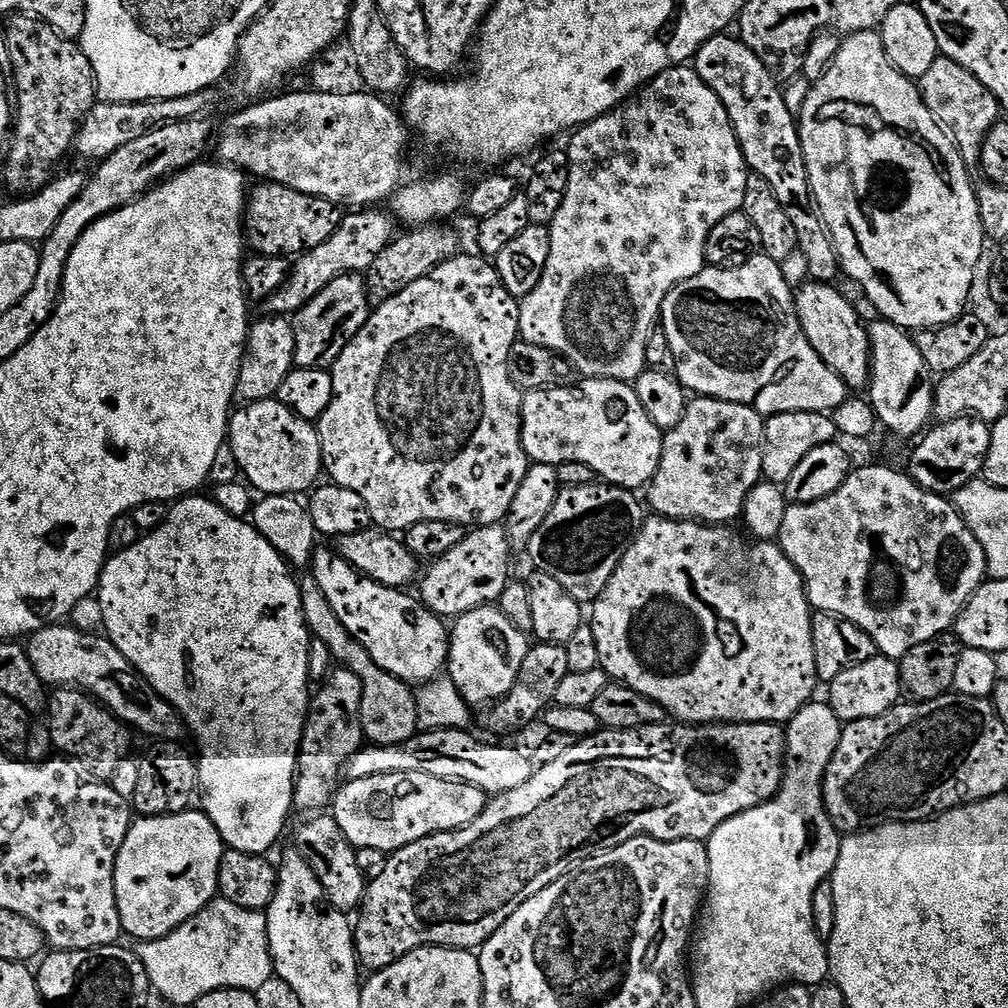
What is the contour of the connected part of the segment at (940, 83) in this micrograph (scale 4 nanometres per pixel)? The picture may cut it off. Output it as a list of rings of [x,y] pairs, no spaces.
[[[937,55],[934,66],[930,66],[926,74],[919,76],[918,87],[924,105],[937,124],[952,137],[965,165],[975,165],[980,159],[980,147],[986,134],[1002,116],[1000,103],[994,94],[990,94],[990,90],[986,90],[986,86],[982,86],[982,82],[978,82],[970,70],[941,55]]]

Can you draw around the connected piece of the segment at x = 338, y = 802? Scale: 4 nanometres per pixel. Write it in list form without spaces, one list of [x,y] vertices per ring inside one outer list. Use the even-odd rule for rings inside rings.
[[[409,772],[378,774],[374,778],[347,781],[337,791],[330,805],[330,814],[336,819],[342,834],[353,848],[357,850],[369,848],[372,852],[393,854],[402,846],[410,846],[410,842],[418,842],[422,838],[439,832],[455,832],[458,828],[466,827],[470,822],[474,822],[474,818],[478,818],[478,814],[482,814],[485,803],[486,793],[472,784],[434,778],[430,774],[410,774]]]

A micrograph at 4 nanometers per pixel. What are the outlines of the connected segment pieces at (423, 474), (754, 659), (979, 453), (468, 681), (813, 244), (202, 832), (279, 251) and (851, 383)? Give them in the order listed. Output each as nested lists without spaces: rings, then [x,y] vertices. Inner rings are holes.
[[[457,254],[442,262],[426,278],[410,282],[406,290],[383,301],[380,308],[369,315],[355,337],[343,345],[341,352],[330,367],[332,373],[332,397],[330,406],[315,421],[316,433],[320,436],[320,462],[327,479],[346,490],[354,490],[368,511],[368,519],[377,529],[389,534],[403,533],[416,523],[433,520],[448,522],[473,529],[500,524],[505,519],[514,494],[530,467],[528,456],[520,441],[521,389],[508,376],[508,355],[518,342],[520,334],[520,306],[517,297],[511,296],[500,285],[495,263],[480,254],[464,256]]]
[[[663,518],[645,519],[639,525],[638,531],[635,533],[634,539],[625,548],[623,556],[620,558],[620,564],[614,570],[614,574],[606,586],[602,590],[600,596],[597,596],[592,608],[592,640],[596,643],[596,656],[599,667],[602,669],[609,681],[615,682],[625,688],[637,692],[652,701],[654,704],[660,705],[669,717],[675,718],[679,723],[689,726],[699,726],[702,724],[778,724],[781,726],[787,725],[792,716],[799,708],[803,708],[805,704],[813,699],[812,691],[818,685],[818,677],[816,675],[816,655],[812,649],[812,617],[810,611],[808,596],[804,592],[804,581],[800,578],[800,571],[792,565],[787,558],[784,557],[784,552],[780,549],[779,543],[776,542],[751,542],[747,544],[740,536],[735,536],[728,526],[713,526],[711,524],[698,524],[691,520],[666,520]]]
[[[959,416],[956,420],[946,420],[935,425],[937,428],[929,427],[927,431],[919,437],[916,449],[908,456],[906,471],[918,488],[923,488],[926,492],[933,494],[954,494],[964,484],[969,484],[971,480],[977,479],[981,475],[984,458],[988,453],[988,447],[984,445],[984,436],[990,431],[989,425],[985,421],[975,419],[970,416]]]
[[[496,606],[470,610],[455,617],[453,624],[456,625],[450,628],[446,665],[447,675],[452,675],[452,687],[460,693],[461,700],[472,706],[488,706],[501,700],[516,681],[516,674],[530,647],[529,637],[514,627],[510,618],[506,618],[506,614],[502,614]]]
[[[721,34],[710,38],[700,47],[694,57],[696,72],[702,78],[702,82],[706,82],[706,86],[710,86],[710,90],[714,90],[714,94],[718,94],[722,106],[726,106],[726,114],[734,126],[734,134],[740,143],[745,162],[755,175],[761,176],[776,201],[782,206],[786,218],[792,223],[794,240],[805,263],[816,260],[816,272],[820,272],[820,268],[824,268],[824,272],[828,272],[828,260],[833,260],[837,256],[836,248],[832,245],[832,238],[829,236],[823,220],[814,211],[814,201],[808,186],[804,155],[800,149],[800,130],[797,117],[794,115],[793,109],[792,112],[788,109],[788,104],[784,101],[779,86],[776,85],[777,77],[768,71],[768,67],[760,61],[758,54],[754,54],[754,50],[747,48],[743,40],[735,35],[732,35],[733,37],[728,35],[732,34]]]
[[[185,810],[166,816],[146,816],[143,818],[133,819],[132,824],[128,827],[124,841],[116,854],[115,861],[112,866],[112,894],[116,899],[116,906],[118,908],[118,918],[120,919],[120,927],[123,935],[133,936],[133,941],[145,942],[147,940],[157,940],[166,934],[173,932],[179,924],[186,922],[194,914],[200,912],[211,902],[217,895],[217,875],[219,870],[220,860],[225,854],[226,845],[221,840],[216,827],[210,822],[208,816],[204,815],[203,811]]]
[[[260,182],[251,189],[246,200],[246,240],[253,253],[262,256],[278,256],[285,258],[299,258],[304,253],[314,250],[314,246],[322,246],[330,234],[340,226],[342,212],[337,205],[329,200],[314,198],[310,194],[302,194],[298,190],[290,190],[281,184]]]
[[[805,282],[795,289],[796,308],[794,307],[794,319],[800,325],[800,330],[804,337],[810,342],[810,346],[818,354],[818,358],[829,370],[839,376],[849,389],[867,389],[870,383],[870,341],[868,339],[868,329],[862,323],[860,316],[852,309],[852,304],[834,288],[831,283]]]

